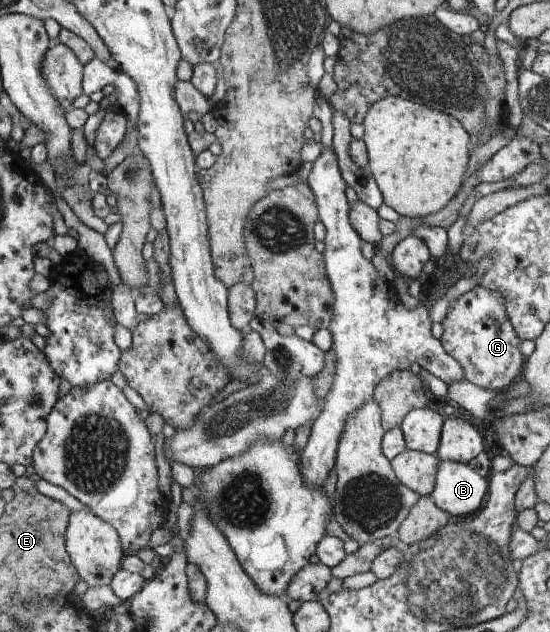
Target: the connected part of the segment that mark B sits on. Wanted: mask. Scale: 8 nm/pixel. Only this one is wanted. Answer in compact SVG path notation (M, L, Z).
M441 460L436 486L430 497L441 510L449 513L452 519L457 519L476 513L483 505L487 493L488 479L481 478L469 464Z

